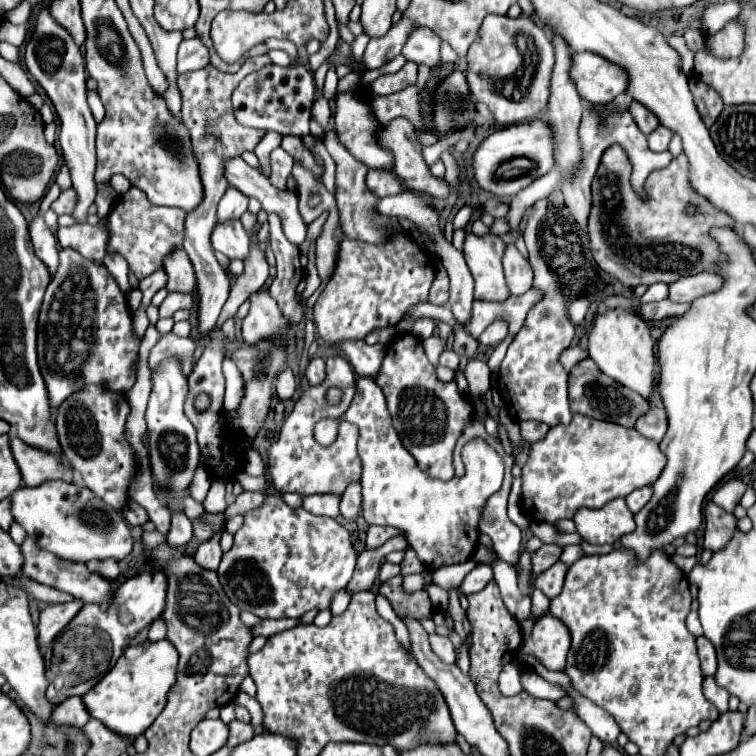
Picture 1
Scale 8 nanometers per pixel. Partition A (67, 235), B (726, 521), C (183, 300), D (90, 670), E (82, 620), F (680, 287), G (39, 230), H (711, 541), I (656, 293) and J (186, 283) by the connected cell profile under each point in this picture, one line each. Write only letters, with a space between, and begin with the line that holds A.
A
B H
C
D E
F
G
I
J

